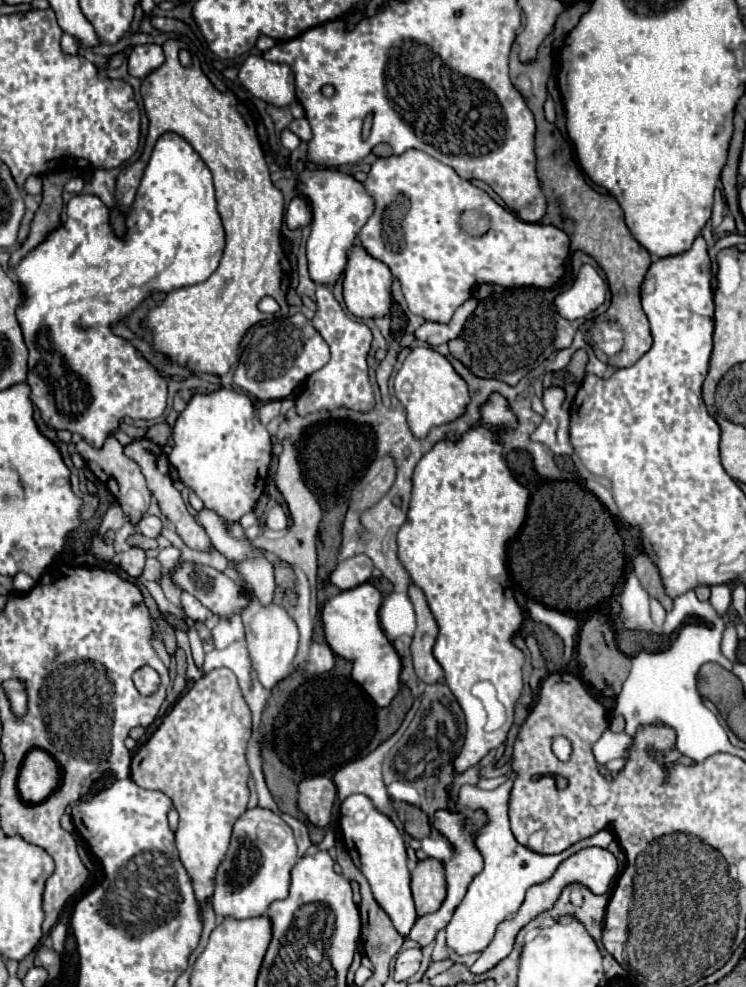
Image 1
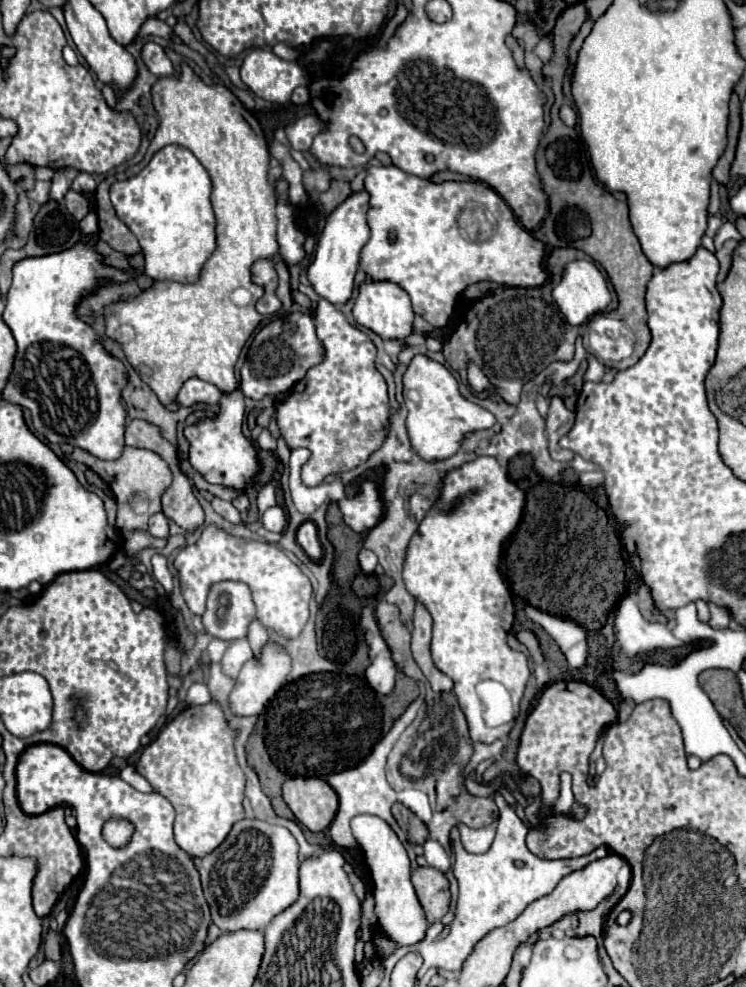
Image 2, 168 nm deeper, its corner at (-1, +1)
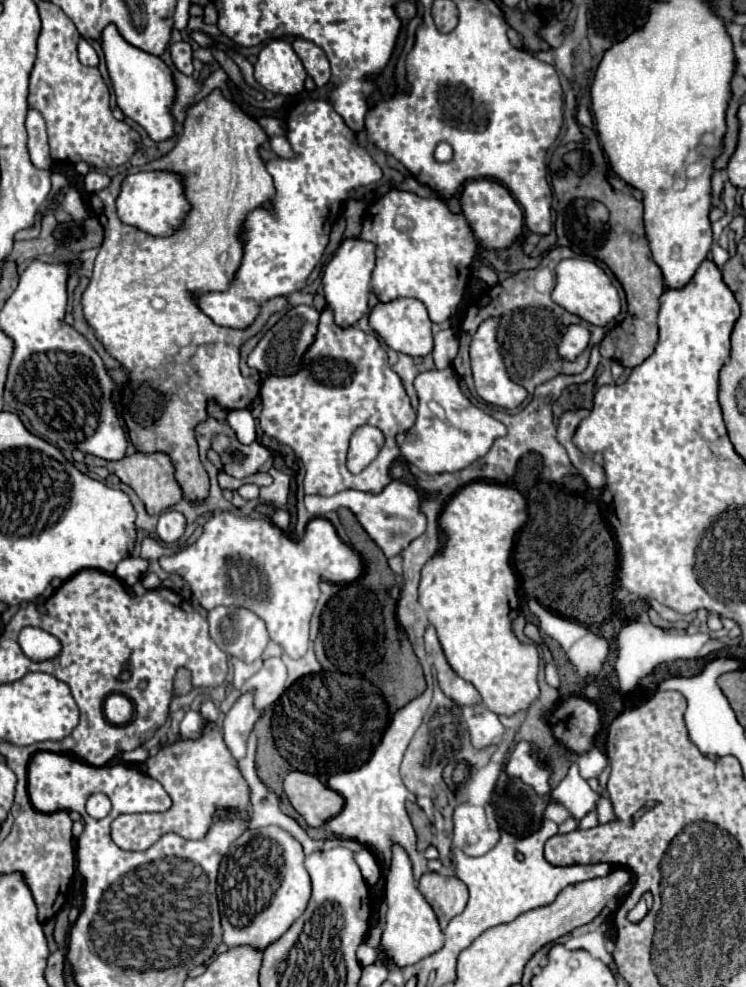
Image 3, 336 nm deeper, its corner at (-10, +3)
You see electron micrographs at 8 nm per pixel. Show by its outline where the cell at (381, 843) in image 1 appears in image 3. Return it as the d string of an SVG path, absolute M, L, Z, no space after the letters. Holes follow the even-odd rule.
M397 843L393 845L391 851L393 851L391 867L387 873L387 883L385 883L385 901L389 909L387 909L387 925L385 925L379 947L391 955L393 963L397 963L399 967L405 967L439 951L443 947L443 931L437 923L437 917L431 905L425 901L425 897L417 889L407 851Z

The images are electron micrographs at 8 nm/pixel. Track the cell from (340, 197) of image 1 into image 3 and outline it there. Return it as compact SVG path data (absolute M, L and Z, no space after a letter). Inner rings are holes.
M361 237L343 239L331 257L331 261L325 265L323 271L323 291L327 303L335 311L335 323L341 327L355 325L365 313L367 313L367 297L369 297L369 281L371 271L375 267L375 245L371 241L365 241Z

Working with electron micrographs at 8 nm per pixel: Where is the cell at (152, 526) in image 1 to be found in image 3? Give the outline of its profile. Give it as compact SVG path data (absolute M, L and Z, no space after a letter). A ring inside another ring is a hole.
M165 511L159 515L159 523L157 523L157 537L165 543L173 543L177 541L185 531L185 517L177 511Z

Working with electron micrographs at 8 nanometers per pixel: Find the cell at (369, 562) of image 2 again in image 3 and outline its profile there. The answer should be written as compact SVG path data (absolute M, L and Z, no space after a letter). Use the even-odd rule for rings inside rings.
M391 481L379 493L345 489L345 491L339 491L337 495L331 495L331 497L305 495L305 507L313 515L323 515L327 511L337 511L339 507L349 507L353 511L353 515L357 517L357 521L363 525L363 529L369 533L369 537L381 547L385 557L399 555L425 529L425 517L419 511L417 491L401 481Z

